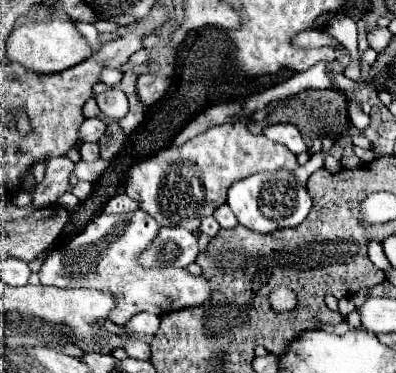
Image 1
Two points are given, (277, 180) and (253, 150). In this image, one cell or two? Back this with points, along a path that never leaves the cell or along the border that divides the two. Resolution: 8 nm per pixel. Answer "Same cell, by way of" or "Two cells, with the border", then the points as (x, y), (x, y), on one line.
Two cells, with the border (226, 202), (229, 187), (235, 181), (243, 180), (245, 177), (249, 177), (249, 175), (263, 171), (288, 169), (295, 173), (299, 183), (306, 185)

